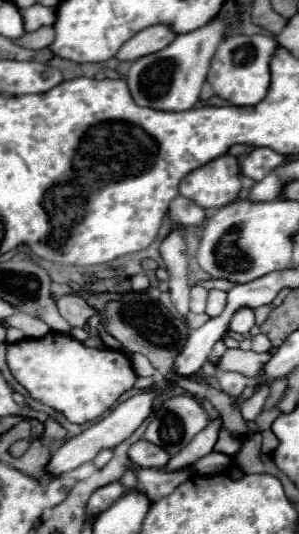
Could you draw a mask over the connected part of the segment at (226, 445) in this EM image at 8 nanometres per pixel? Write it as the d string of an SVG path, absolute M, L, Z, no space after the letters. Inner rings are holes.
M220 428L218 440L216 440L216 444L214 444L214 452L220 452L220 454L224 454L224 456L234 458L240 450L242 450L242 436L234 436L230 430Z

